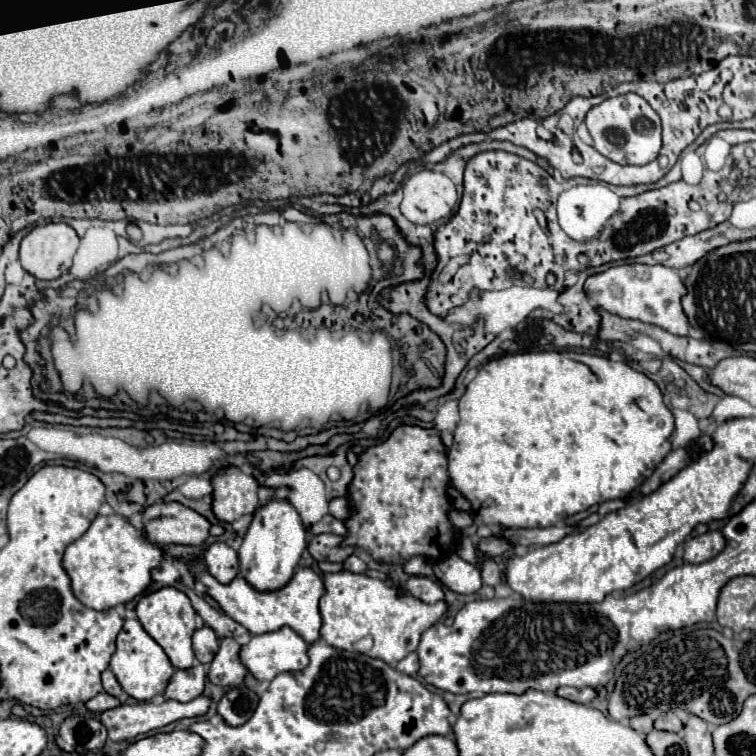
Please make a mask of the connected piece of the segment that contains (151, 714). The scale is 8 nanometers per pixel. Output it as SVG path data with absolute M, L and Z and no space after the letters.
M157 695L148 701L136 704L120 704L116 708L98 712L98 720L106 726L110 740L122 742L122 740L132 740L132 738L136 738L140 734L148 734L152 730L158 730L158 728L162 728L162 726L166 726L166 724L170 724L174 720L200 716L208 708L210 708L210 700L206 696L198 696L198 698L190 700L190 702L178 702L178 700L166 700L162 695Z

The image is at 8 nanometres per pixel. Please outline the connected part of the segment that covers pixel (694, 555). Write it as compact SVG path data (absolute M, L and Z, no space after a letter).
M706 532L696 538L688 538L684 542L684 560L692 564L700 564L712 560L724 548L724 536L720 532Z

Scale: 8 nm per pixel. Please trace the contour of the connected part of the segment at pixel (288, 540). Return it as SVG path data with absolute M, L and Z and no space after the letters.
M272 498L264 506L256 508L254 518L242 538L242 546L238 550L240 576L262 592L282 588L292 578L294 568L298 566L304 550L306 550L306 528L296 508L292 508L288 500Z

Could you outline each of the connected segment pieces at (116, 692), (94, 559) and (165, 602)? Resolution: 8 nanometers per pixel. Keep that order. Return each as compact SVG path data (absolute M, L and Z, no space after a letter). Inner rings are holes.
M104 670L102 672L102 686L104 686L104 692L108 692L110 696L120 696L122 694L122 688L120 688L120 684L118 684L118 680L116 680L116 676L110 672L110 670Z
M112 514L96 516L90 528L66 548L62 564L70 576L74 596L88 608L108 610L116 604L130 602L148 588L152 582L150 572L158 568L160 560L162 550L144 538L144 530L134 528L126 518Z
M166 586L160 588L156 592L144 594L140 598L140 602L136 604L136 614L140 624L144 626L144 630L162 646L162 650L166 652L166 656L170 658L174 668L190 668L192 660L194 660L194 650L192 650L192 634L196 630L196 610L192 608L188 596L180 590L176 590L174 586Z

